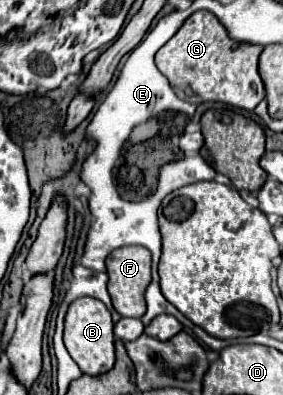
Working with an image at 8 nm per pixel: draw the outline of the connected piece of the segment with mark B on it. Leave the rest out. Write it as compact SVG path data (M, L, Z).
M91 297L75 299L65 315L65 331L63 331L63 343L73 357L73 361L79 365L79 369L87 375L103 375L107 373L115 363L115 349L113 349L113 321L111 313L103 303Z

